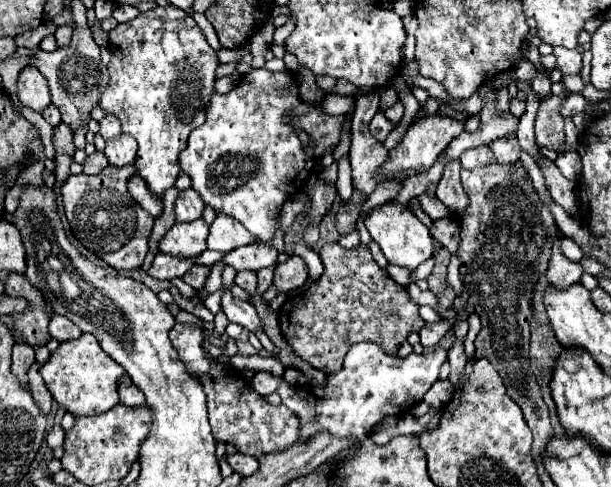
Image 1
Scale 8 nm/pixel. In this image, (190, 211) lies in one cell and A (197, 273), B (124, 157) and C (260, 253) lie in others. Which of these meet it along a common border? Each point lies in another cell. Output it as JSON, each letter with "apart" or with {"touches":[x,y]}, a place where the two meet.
{"A":"apart","B":"apart","C":"apart"}

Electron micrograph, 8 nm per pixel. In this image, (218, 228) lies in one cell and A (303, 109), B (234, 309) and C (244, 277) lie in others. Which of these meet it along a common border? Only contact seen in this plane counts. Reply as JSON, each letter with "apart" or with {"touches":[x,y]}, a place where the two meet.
{"A":{"touches":[240,224]},"B":"apart","C":"apart"}

